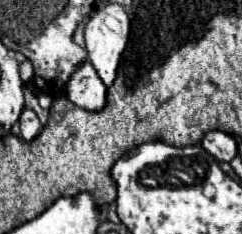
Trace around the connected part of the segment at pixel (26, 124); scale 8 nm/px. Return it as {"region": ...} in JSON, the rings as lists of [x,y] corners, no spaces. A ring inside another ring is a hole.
{"region":[[[25,109],[23,115],[19,117],[19,127],[21,127],[21,139],[31,143],[39,135],[39,131],[41,131],[41,123],[39,123],[35,111]]]}

